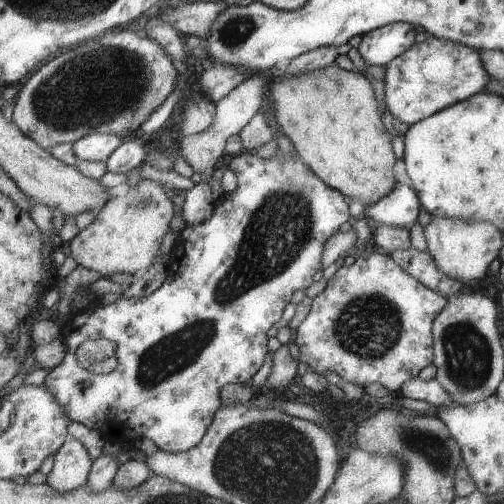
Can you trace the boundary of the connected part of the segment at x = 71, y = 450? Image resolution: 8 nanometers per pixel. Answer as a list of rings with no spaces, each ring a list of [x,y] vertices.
[[[69,437],[54,458],[54,466],[47,475],[49,486],[59,492],[73,492],[87,485],[94,461],[81,440]]]

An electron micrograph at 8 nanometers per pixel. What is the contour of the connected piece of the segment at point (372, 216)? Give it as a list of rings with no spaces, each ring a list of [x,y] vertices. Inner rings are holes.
[[[400,181],[397,182],[391,194],[381,198],[373,206],[365,205],[364,207],[362,217],[374,226],[386,224],[410,230],[414,224],[417,224],[419,210],[423,206],[416,190],[411,190],[409,186]]]

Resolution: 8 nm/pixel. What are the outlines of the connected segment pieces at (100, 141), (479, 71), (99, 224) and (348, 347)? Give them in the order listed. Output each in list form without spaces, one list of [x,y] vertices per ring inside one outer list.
[[[116,132],[111,134],[93,133],[75,143],[75,154],[82,161],[107,161],[124,141]]]
[[[430,36],[423,43],[415,43],[408,51],[400,54],[387,65],[387,72],[384,78],[384,102],[386,108],[400,122],[406,123],[409,127],[429,116],[433,116],[440,110],[445,110],[457,102],[463,102],[474,94],[485,91],[491,74],[485,68],[483,56],[479,49],[472,48],[466,44],[440,39]]]
[[[141,179],[130,187],[125,196],[111,197],[105,208],[95,215],[94,221],[66,245],[74,260],[103,277],[119,272],[130,275],[145,272],[161,250],[163,238],[169,232],[171,220],[175,218],[171,195],[161,182]]]
[[[368,250],[359,256],[352,265],[343,265],[338,269],[335,275],[327,282],[324,291],[313,299],[311,310],[306,316],[306,319],[293,332],[294,341],[301,346],[301,360],[305,360],[305,362],[307,362],[313,370],[317,370],[319,374],[323,374],[323,372],[327,372],[327,370],[335,370],[335,372],[339,372],[343,378],[347,378],[347,380],[351,380],[351,382],[359,382],[359,384],[363,386],[379,382],[388,392],[401,390],[407,380],[417,378],[423,368],[434,364],[434,336],[431,334],[431,328],[433,328],[437,316],[439,316],[445,306],[447,306],[447,302],[449,302],[449,300],[445,295],[427,288],[427,286],[421,284],[412,274],[407,274],[405,269],[401,268],[401,266],[393,260],[391,254],[384,256],[383,254],[379,254],[379,252]]]

